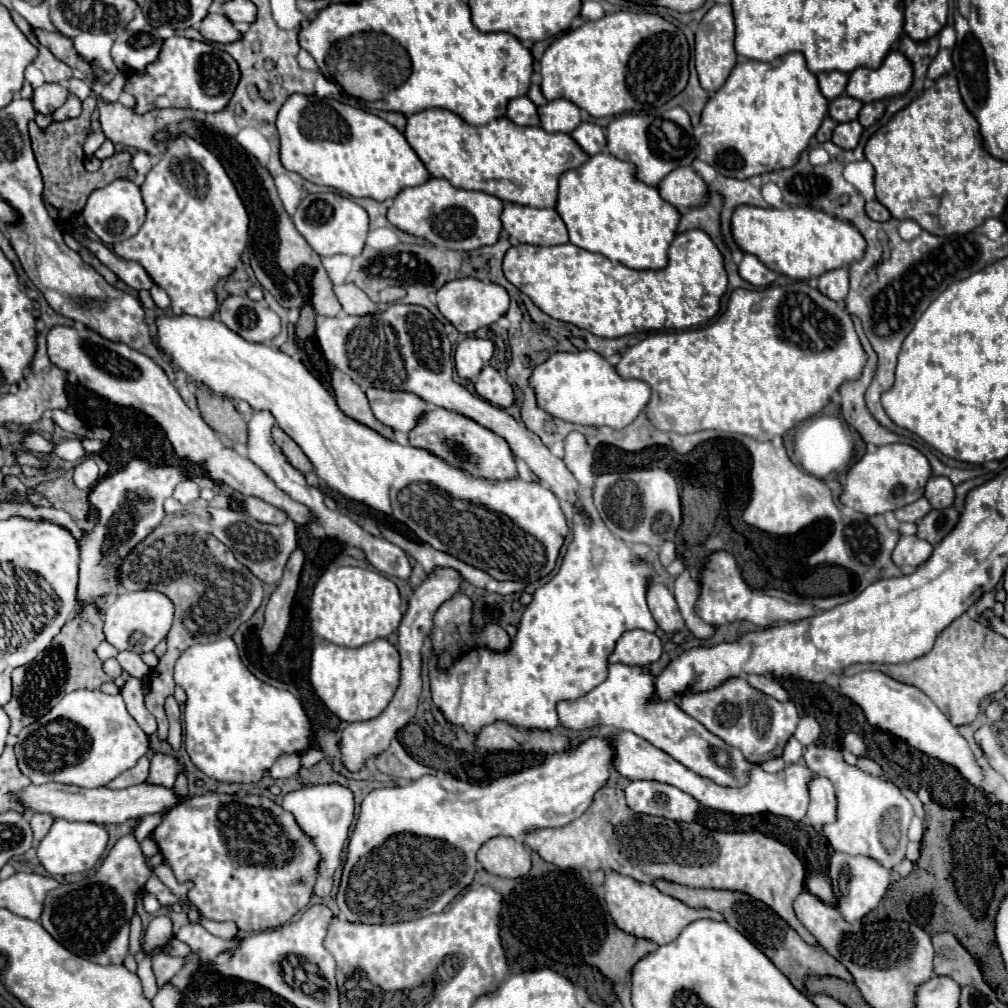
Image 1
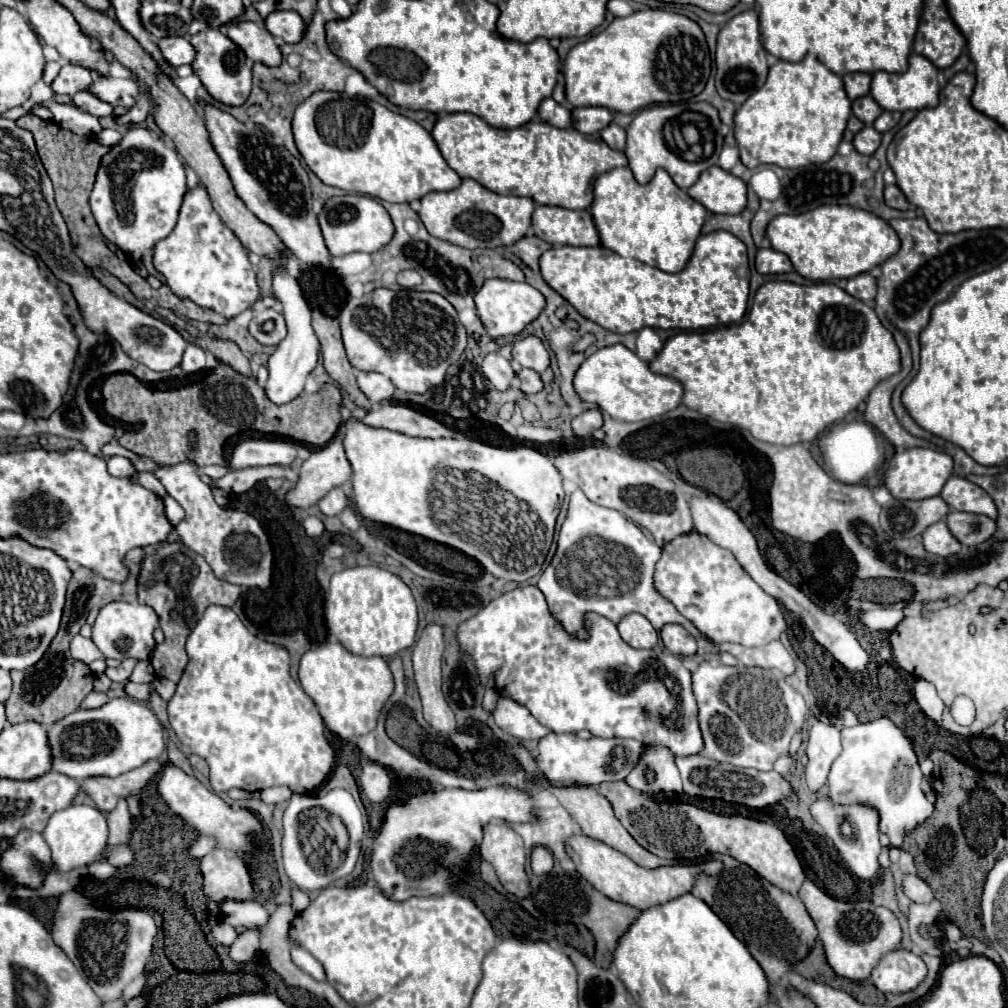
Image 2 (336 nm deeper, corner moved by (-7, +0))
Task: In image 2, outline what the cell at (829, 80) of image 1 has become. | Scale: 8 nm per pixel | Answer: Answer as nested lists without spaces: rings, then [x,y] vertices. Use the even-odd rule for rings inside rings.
[[[855,72],[855,74],[845,74],[843,76],[843,84],[845,84],[845,92],[851,100],[861,98],[865,94],[869,94],[869,84],[871,84],[871,74],[863,74],[863,72]]]

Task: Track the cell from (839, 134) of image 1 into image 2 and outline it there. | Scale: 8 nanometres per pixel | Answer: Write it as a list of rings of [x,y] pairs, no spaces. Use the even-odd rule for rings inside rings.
[[[873,126],[861,128],[861,130],[855,134],[855,138],[853,138],[853,146],[855,146],[857,152],[861,152],[861,154],[873,154],[879,144],[881,144],[881,134],[879,134]]]

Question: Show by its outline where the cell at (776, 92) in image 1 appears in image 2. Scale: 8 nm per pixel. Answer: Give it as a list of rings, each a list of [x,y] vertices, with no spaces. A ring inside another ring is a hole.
[[[807,54],[801,62],[779,60],[769,68],[767,82],[735,112],[735,140],[743,166],[757,168],[759,164],[775,164],[781,168],[801,168],[809,164],[823,164],[831,160],[841,142],[847,118],[851,116],[851,102],[843,90],[843,82],[813,54]]]

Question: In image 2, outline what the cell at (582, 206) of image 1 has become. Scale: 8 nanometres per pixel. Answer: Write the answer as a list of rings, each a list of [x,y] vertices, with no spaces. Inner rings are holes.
[[[627,166],[613,168],[595,180],[589,212],[599,232],[601,246],[663,272],[679,272],[685,268],[707,216],[705,206],[677,188],[665,170],[657,170],[651,182],[641,186]]]

